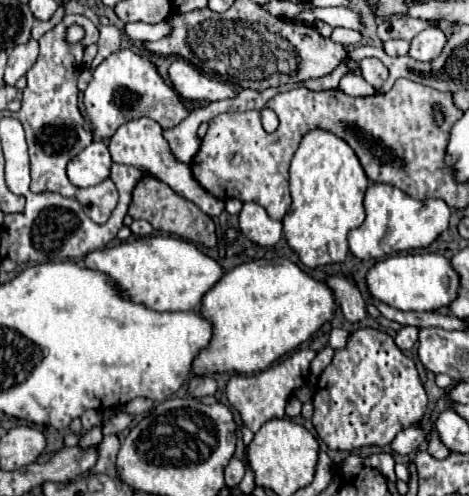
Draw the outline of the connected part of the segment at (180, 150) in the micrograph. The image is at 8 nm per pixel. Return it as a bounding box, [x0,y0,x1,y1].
[164,92,248,164]

